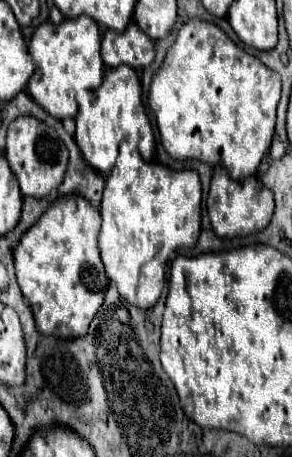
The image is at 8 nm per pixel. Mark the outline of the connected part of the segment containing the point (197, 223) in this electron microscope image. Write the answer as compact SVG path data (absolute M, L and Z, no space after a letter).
M121 144L117 162L105 180L99 206L103 224L99 252L110 282L137 308L153 308L165 286L169 254L183 246L195 246L201 228L201 182L193 170L169 170L145 162L139 152Z

